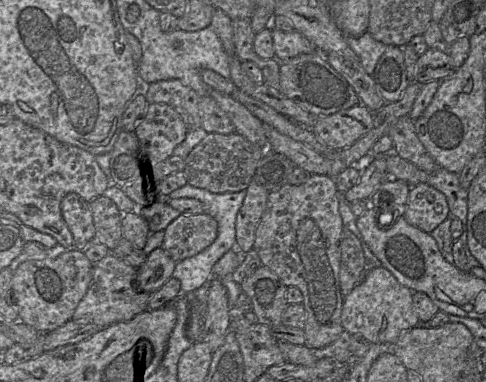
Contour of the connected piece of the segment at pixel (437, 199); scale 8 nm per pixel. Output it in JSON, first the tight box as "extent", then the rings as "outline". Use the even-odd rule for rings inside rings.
{"extent":[404,183,450,234],"outline":[[[427,183],[411,186],[404,219],[430,234],[450,215],[446,196]]]}

